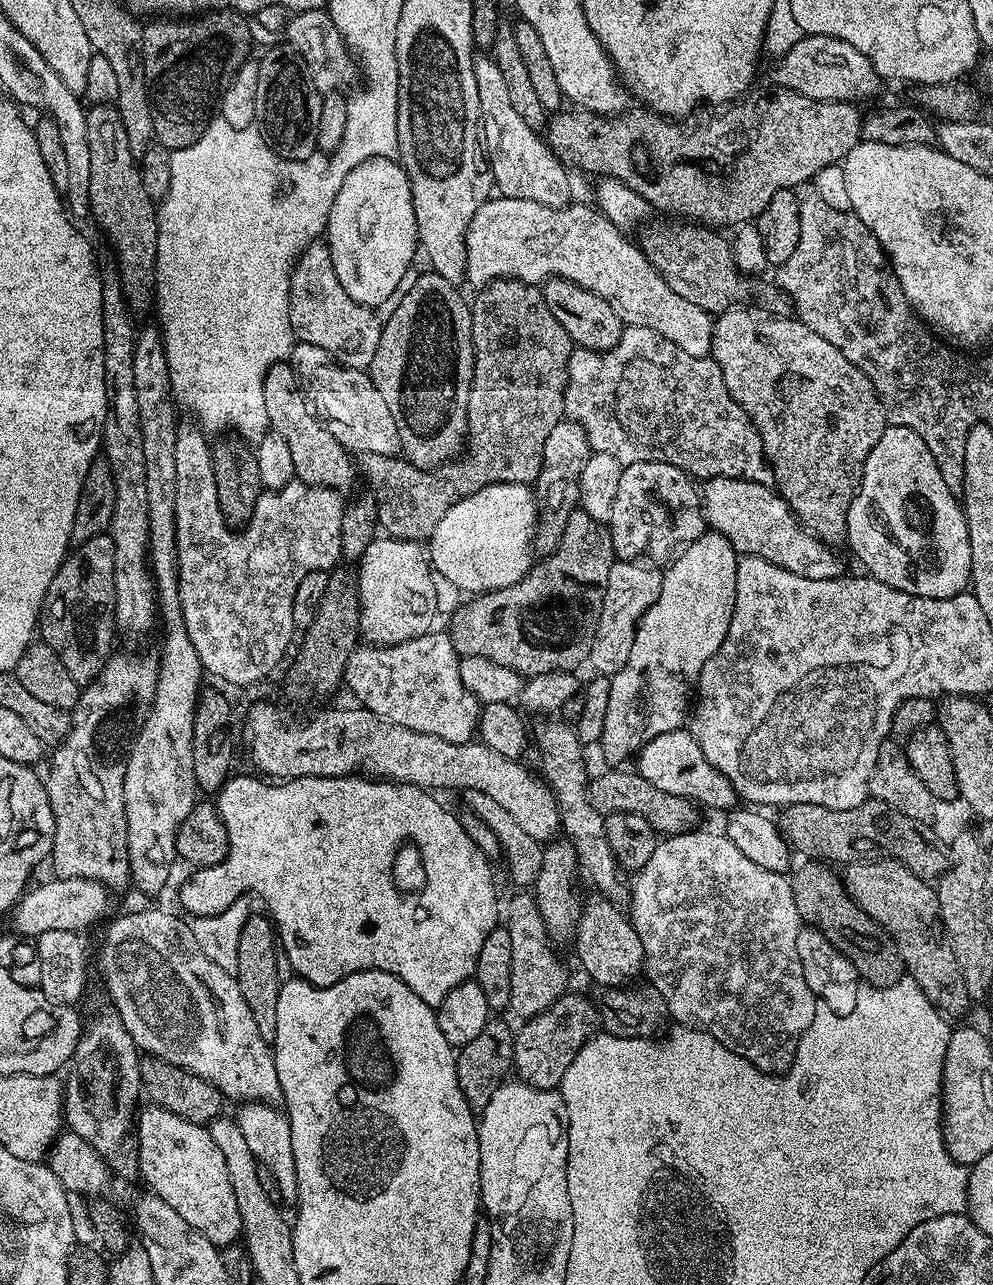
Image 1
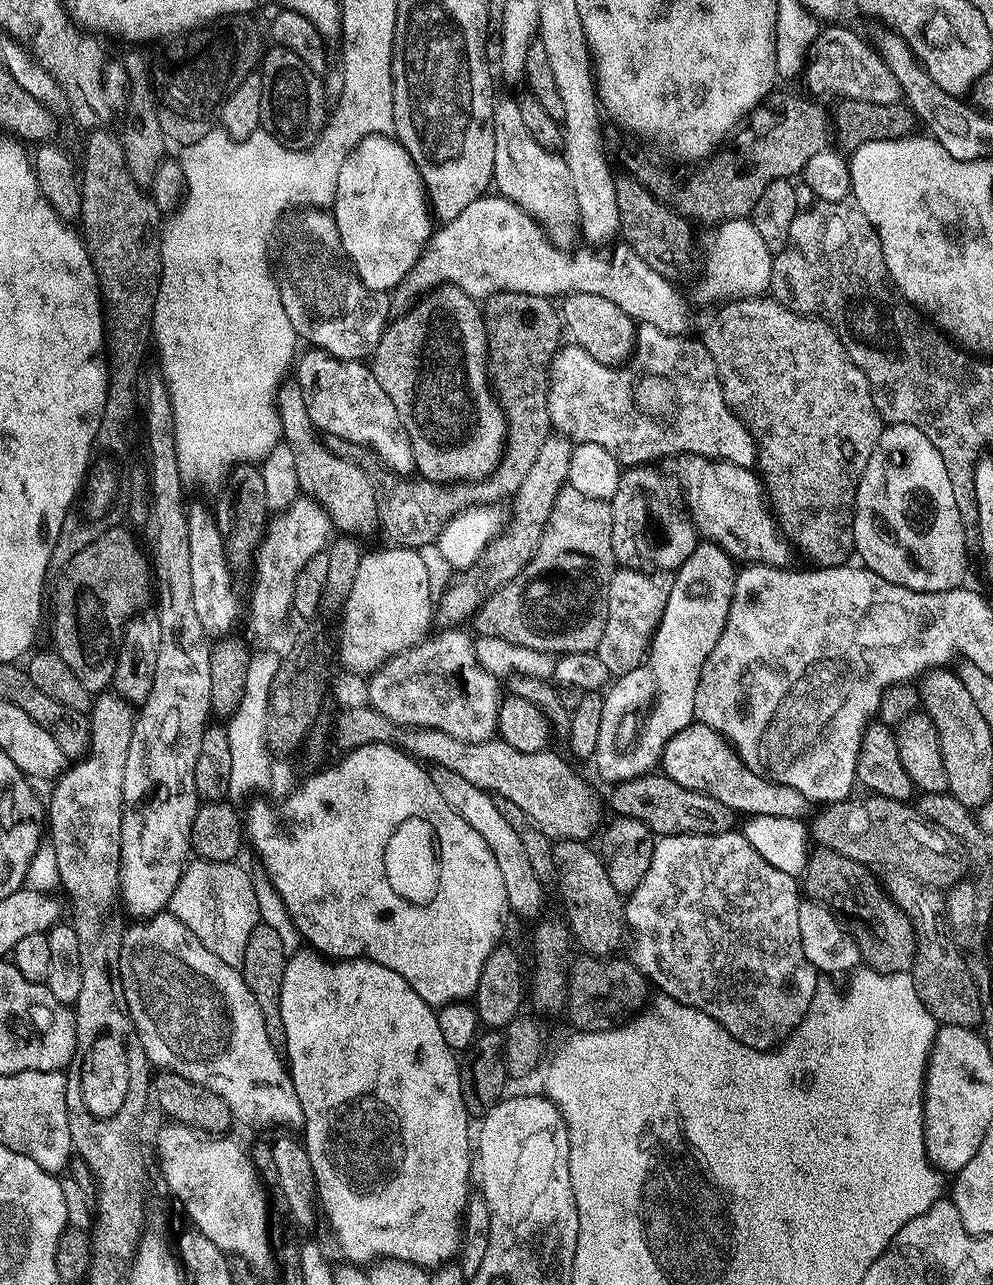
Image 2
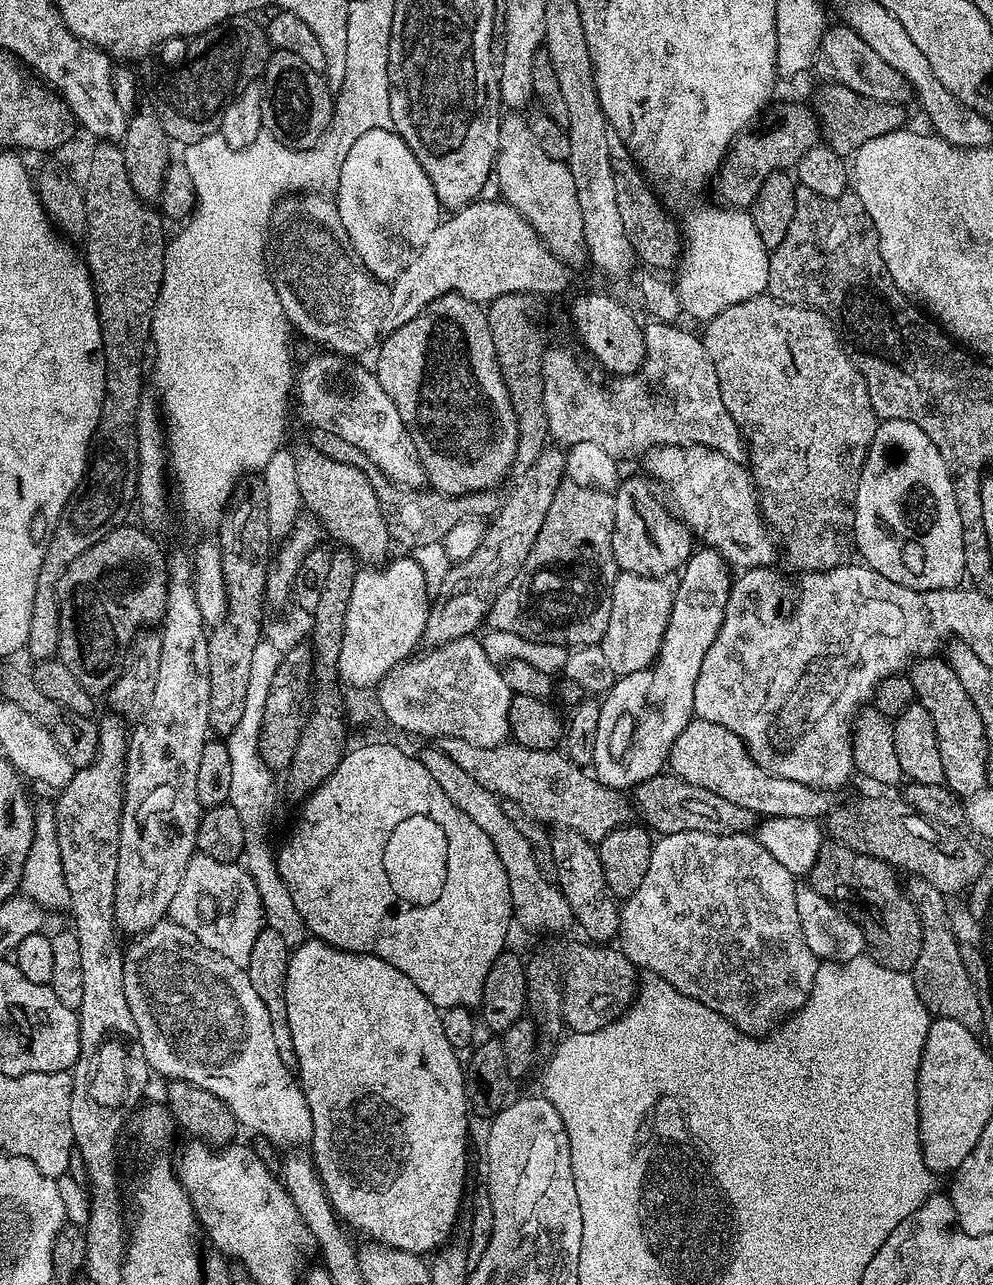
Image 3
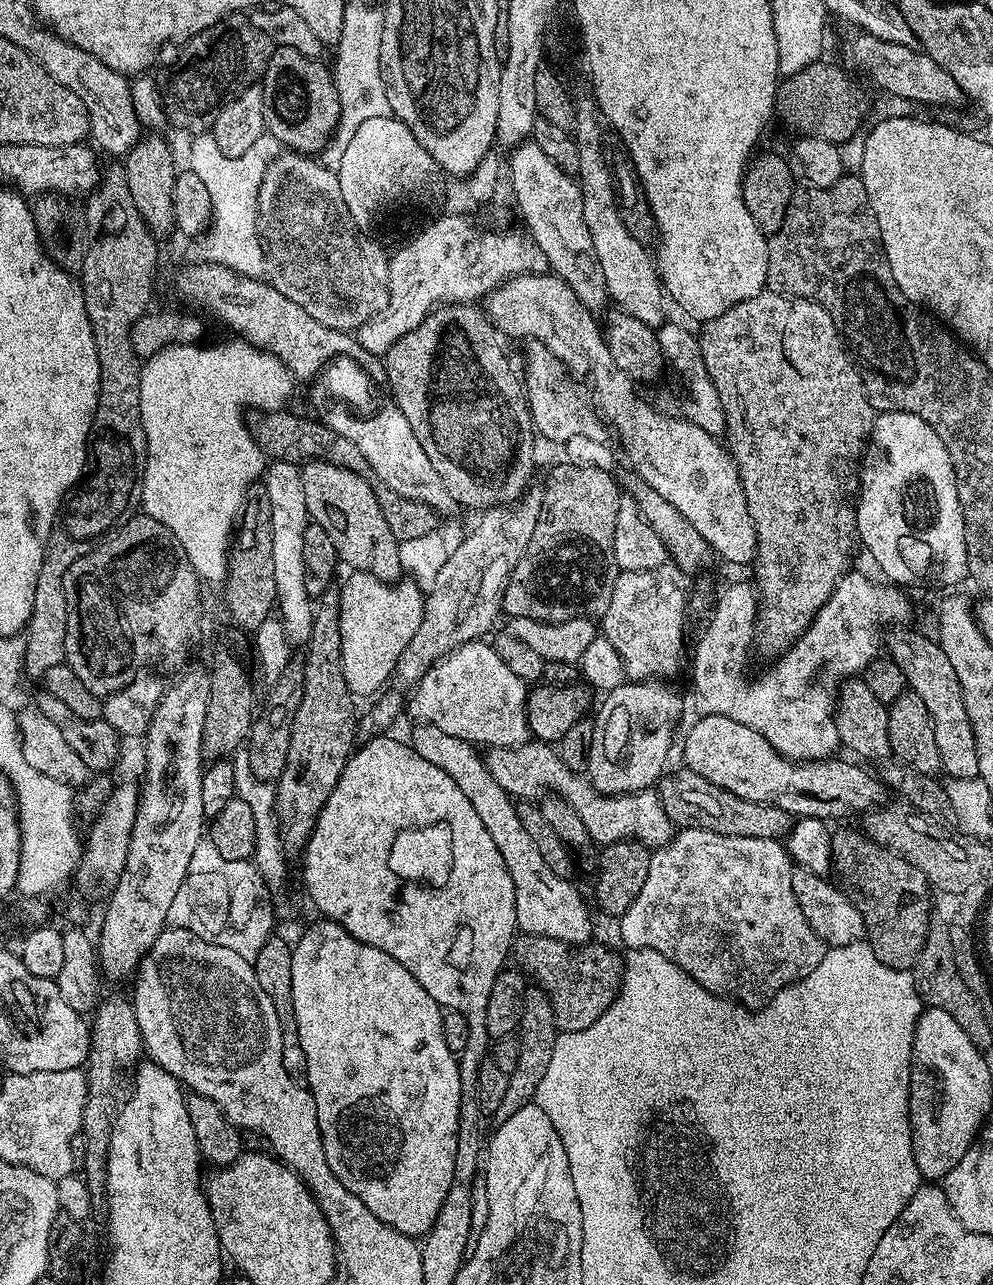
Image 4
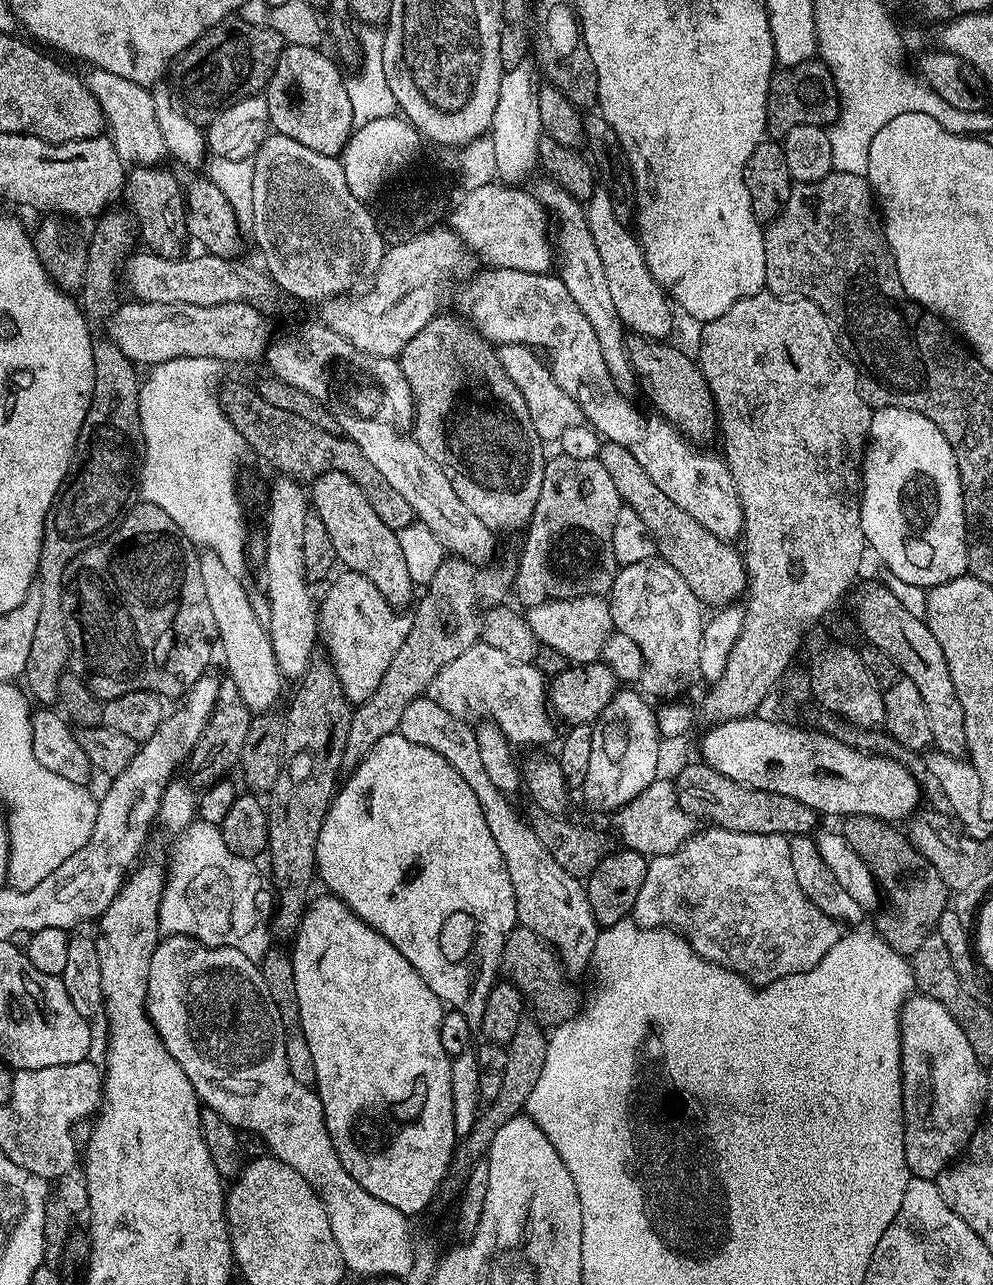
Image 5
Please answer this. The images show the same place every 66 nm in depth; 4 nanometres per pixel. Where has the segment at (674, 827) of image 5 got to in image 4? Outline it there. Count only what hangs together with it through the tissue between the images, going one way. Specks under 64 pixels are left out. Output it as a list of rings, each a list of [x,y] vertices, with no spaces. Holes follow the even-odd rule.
[[[532,738],[527,744],[519,744],[513,748],[488,748],[486,763],[494,782],[498,782],[498,786],[502,786],[502,790],[506,790],[513,797],[540,798],[547,790],[563,798],[574,808],[578,818],[582,818],[582,826],[586,826],[593,845],[603,846],[623,840],[637,840],[649,850],[655,850],[666,847],[674,835],[672,820],[666,810],[662,810],[659,791],[644,788],[641,792],[603,796],[587,775],[570,770],[570,766],[562,762],[559,751],[551,743]]]

